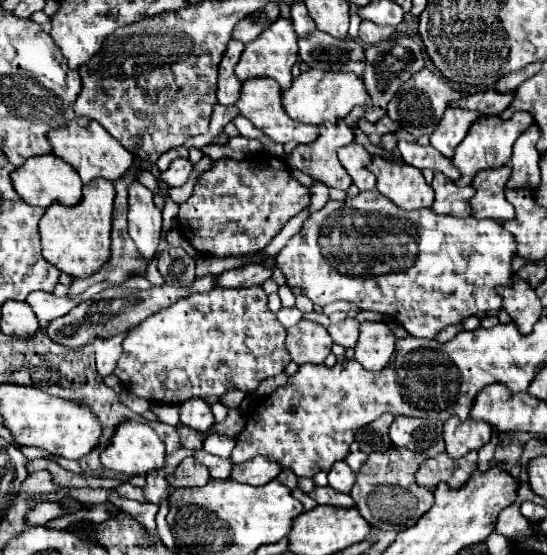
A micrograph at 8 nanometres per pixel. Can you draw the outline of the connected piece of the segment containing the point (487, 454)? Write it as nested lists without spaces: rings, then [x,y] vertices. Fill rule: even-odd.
[[[493,427],[491,442],[487,442],[487,444],[485,444],[485,446],[479,450],[479,468],[481,468],[481,470],[489,468],[489,462],[493,460],[493,452],[495,452],[495,446],[497,446],[498,442],[498,431],[496,427]]]

